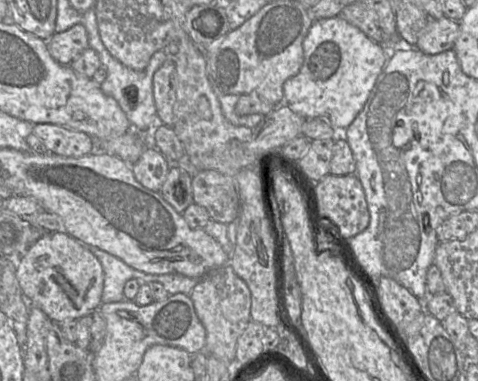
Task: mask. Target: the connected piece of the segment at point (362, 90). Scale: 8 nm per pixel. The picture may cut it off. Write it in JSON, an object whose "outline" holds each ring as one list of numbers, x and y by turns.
{"outline":[[337,16,314,21,303,40,303,51,300,71,283,84,283,104,304,119,324,118,343,132,363,109,386,65,384,48]]}

